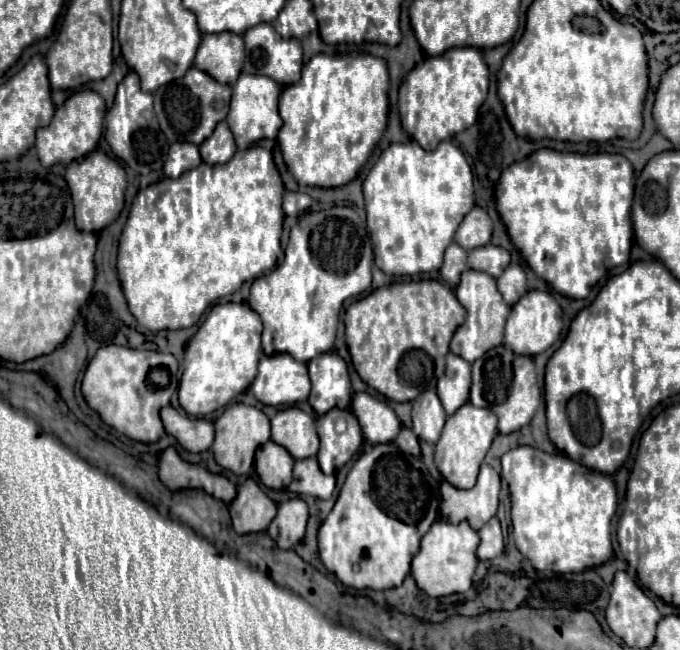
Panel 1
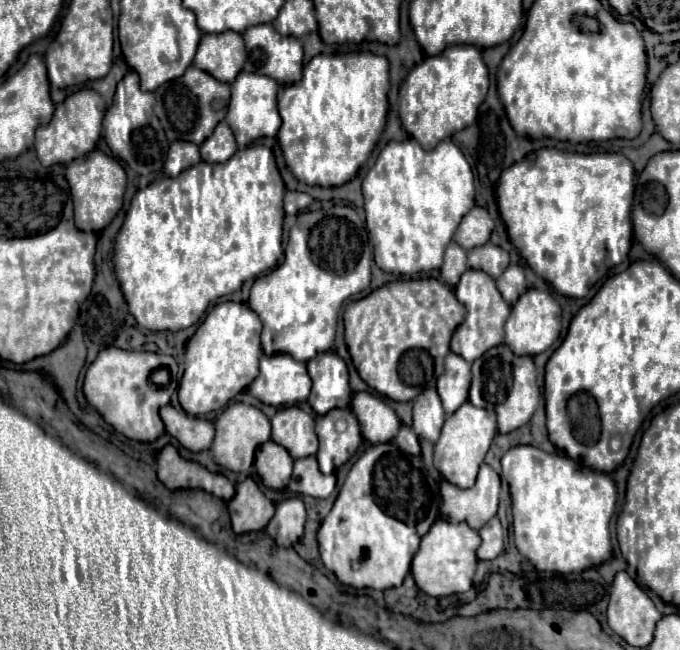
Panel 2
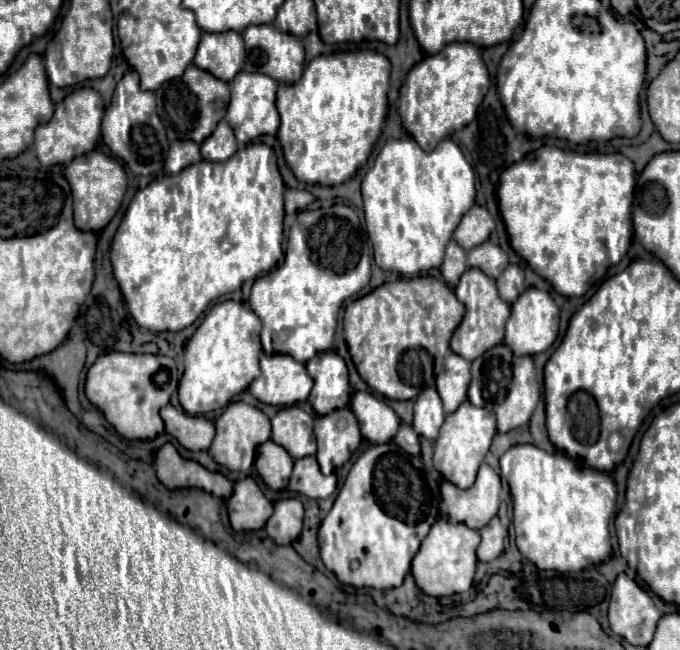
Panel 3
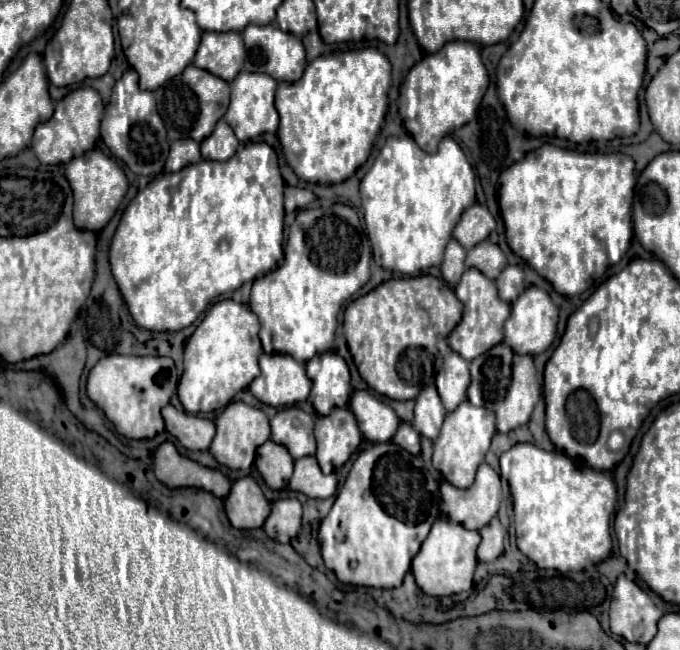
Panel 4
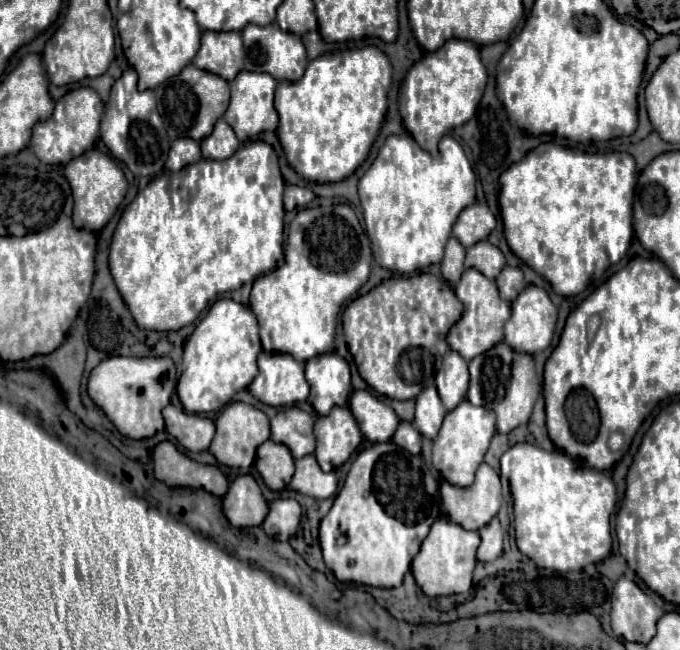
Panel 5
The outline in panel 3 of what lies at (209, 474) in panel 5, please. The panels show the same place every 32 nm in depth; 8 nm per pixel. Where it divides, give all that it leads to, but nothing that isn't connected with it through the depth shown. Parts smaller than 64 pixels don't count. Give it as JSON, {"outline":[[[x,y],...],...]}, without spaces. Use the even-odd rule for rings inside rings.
{"outline":[[[170,442],[156,452],[154,466],[158,480],[170,490],[200,488],[218,498],[228,498],[232,494],[232,482],[228,478],[224,478],[220,472],[210,472],[194,460],[182,458]]]}

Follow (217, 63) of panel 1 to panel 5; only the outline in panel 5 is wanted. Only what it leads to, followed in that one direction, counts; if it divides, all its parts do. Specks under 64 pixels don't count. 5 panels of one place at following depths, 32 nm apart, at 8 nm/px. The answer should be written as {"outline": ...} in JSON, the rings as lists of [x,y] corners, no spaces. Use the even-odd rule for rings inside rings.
{"outline":[[[206,30],[202,34],[202,46],[194,58],[194,66],[200,68],[200,70],[206,70],[206,72],[212,72],[212,74],[218,74],[220,78],[224,80],[234,80],[234,76],[242,70],[244,66],[244,46],[242,46],[242,40],[240,40],[240,32],[212,32],[212,30]]]}

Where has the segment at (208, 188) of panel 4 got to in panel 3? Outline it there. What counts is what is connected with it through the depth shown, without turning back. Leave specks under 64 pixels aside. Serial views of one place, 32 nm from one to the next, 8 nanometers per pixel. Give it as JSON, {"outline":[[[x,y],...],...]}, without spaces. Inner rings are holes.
{"outline":[[[246,144],[226,162],[202,160],[176,176],[164,174],[140,190],[124,212],[110,248],[114,278],[136,324],[152,332],[178,332],[218,296],[272,270],[284,258],[284,190],[276,156],[266,144]]]}

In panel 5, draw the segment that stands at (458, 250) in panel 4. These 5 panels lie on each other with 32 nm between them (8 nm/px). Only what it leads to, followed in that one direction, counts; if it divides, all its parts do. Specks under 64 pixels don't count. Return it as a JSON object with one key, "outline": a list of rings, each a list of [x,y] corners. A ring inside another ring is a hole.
{"outline":[[[452,236],[446,244],[446,254],[444,254],[444,260],[440,264],[442,276],[452,288],[458,284],[458,280],[464,272],[464,254],[466,254],[466,248]]]}

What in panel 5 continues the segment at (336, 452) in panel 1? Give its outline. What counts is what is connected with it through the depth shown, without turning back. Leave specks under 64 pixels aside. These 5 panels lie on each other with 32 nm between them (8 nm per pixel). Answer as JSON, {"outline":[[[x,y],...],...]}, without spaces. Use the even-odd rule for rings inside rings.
{"outline":[[[332,408],[332,412],[328,416],[318,416],[316,418],[316,460],[320,464],[320,468],[324,472],[330,472],[338,466],[342,466],[350,454],[358,448],[358,444],[362,442],[362,434],[360,434],[360,428],[352,416],[352,412],[348,408]]]}

